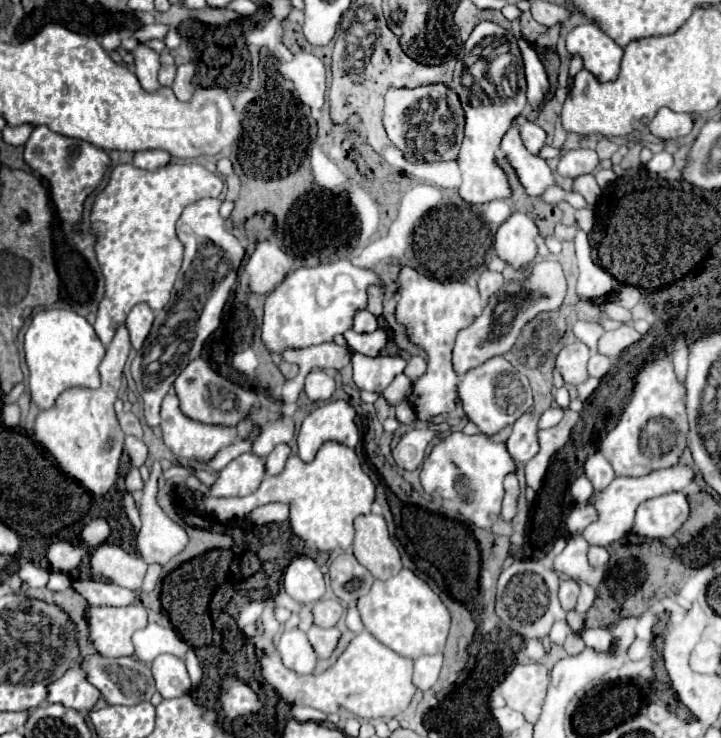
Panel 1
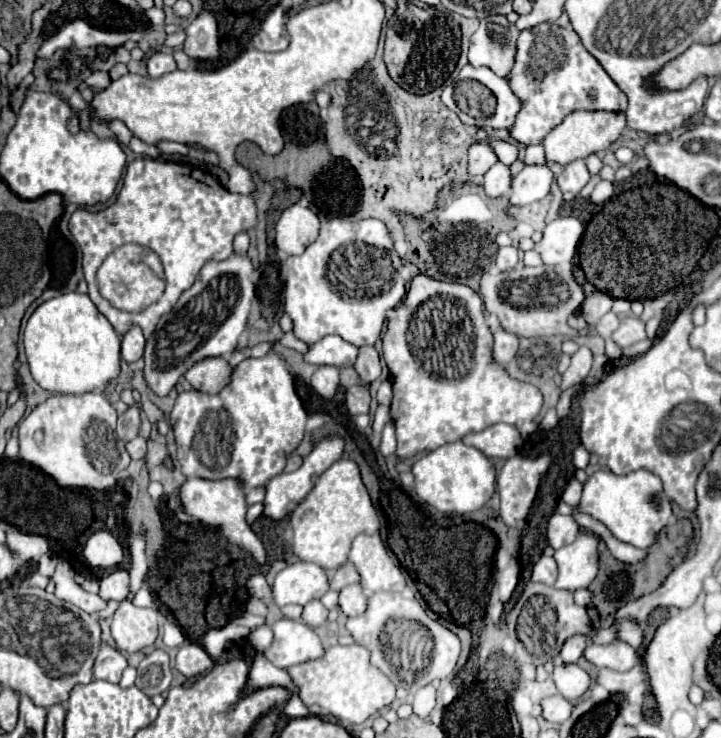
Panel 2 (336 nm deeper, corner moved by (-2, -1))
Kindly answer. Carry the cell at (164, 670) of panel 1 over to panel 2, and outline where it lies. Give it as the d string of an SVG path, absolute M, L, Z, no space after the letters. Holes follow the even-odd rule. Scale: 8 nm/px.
M188 642L186 646L182 646L176 654L174 660L174 668L186 676L186 678L194 678L198 674L204 674L212 668L212 658L206 654L206 650L200 644Z

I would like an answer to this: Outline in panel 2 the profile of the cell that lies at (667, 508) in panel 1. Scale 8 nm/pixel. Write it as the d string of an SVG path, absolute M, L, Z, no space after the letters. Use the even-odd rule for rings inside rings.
M608 470L594 472L584 484L580 510L604 522L618 540L636 548L648 548L654 544L656 536L672 516L672 506L662 490L662 482L658 476L646 470L638 470L626 476L616 476Z

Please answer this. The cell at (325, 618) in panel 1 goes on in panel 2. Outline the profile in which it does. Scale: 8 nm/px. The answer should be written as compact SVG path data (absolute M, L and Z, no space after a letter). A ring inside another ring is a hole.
M352 584L350 588L344 588L340 592L338 604L346 616L356 616L366 610L366 596L362 594L362 588L358 584Z

